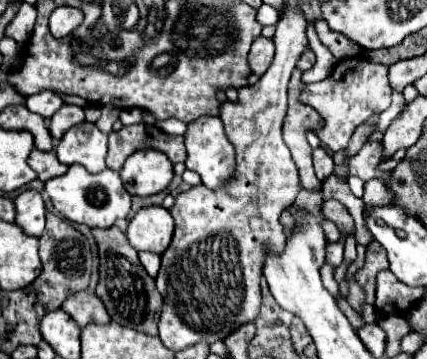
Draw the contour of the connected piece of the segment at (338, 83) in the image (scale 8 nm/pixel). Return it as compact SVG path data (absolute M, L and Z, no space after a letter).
M346 58L340 60L334 72L316 84L304 84L300 92L300 102L314 108L322 120L322 128L316 128L314 134L320 138L324 146L332 152L344 150L348 146L354 130L372 114L384 112L392 102L392 90L388 84L388 68L378 66L364 58Z

